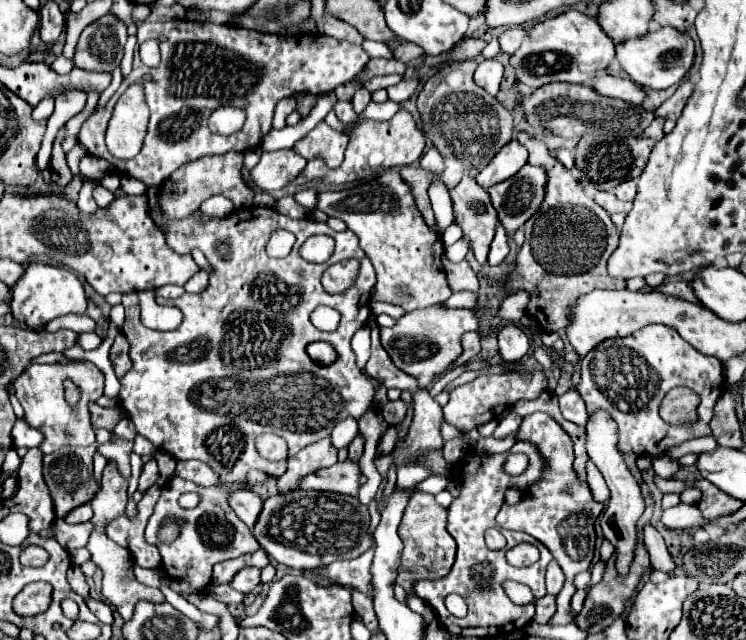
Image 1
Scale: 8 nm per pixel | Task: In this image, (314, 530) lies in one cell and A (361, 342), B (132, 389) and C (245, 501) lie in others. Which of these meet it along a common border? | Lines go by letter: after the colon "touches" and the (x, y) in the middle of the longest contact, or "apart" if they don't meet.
A: apart
B: touches (255, 537)
C: touches (258, 516)

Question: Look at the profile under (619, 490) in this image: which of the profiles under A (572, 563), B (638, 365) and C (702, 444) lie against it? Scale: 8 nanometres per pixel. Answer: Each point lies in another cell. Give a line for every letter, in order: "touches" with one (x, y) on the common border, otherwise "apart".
A: touches (599, 516)
B: touches (616, 427)
C: apart

